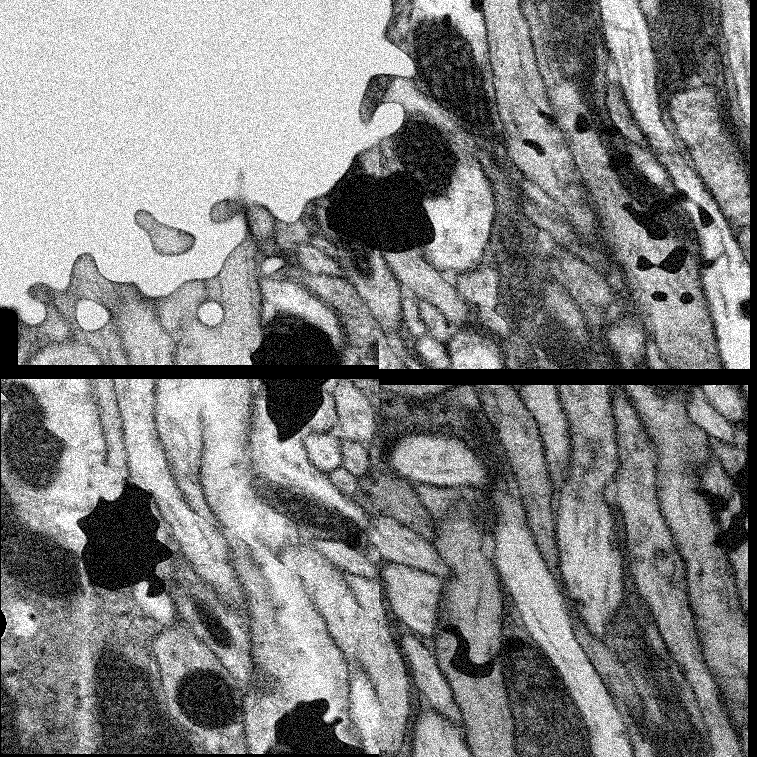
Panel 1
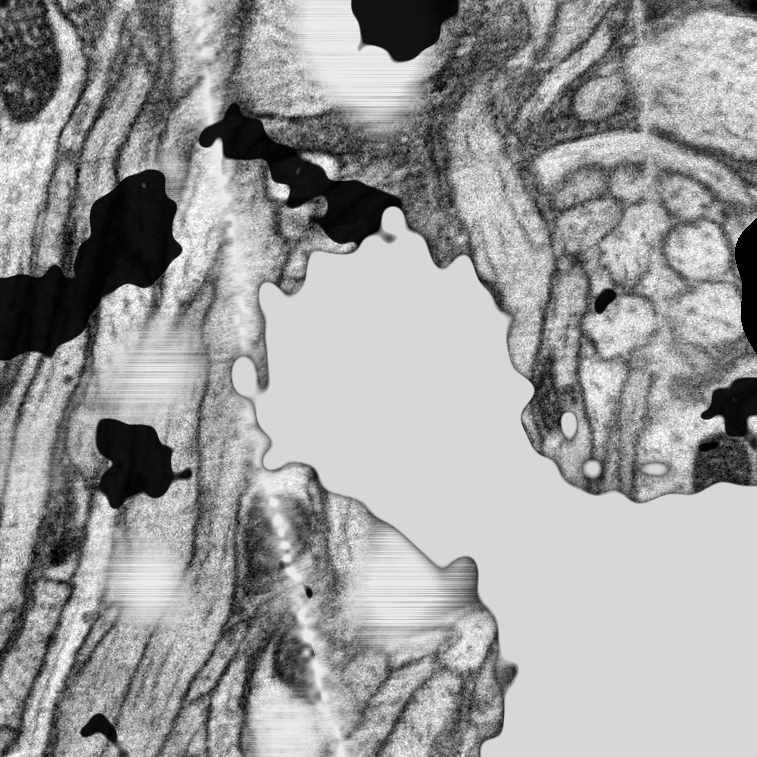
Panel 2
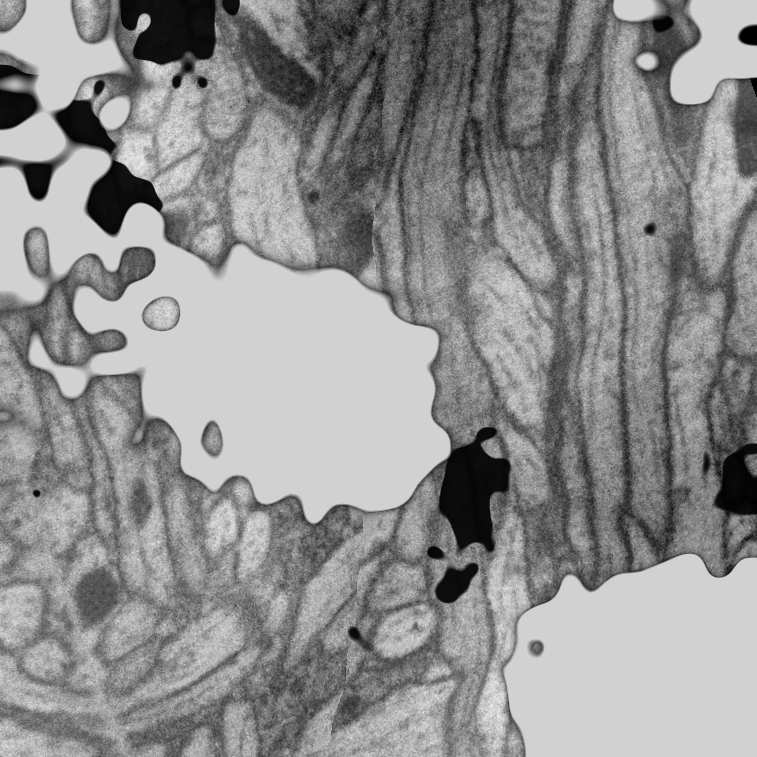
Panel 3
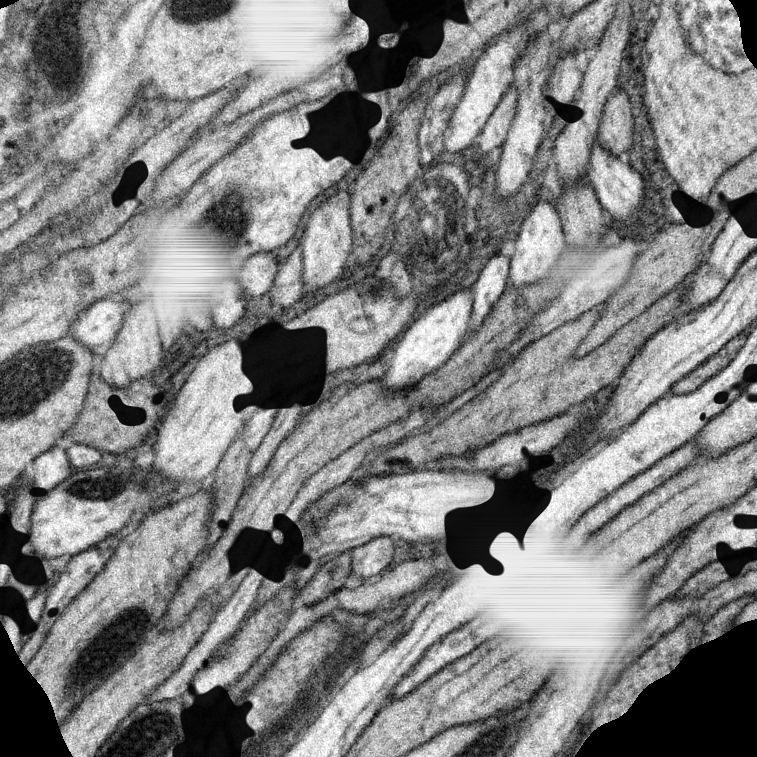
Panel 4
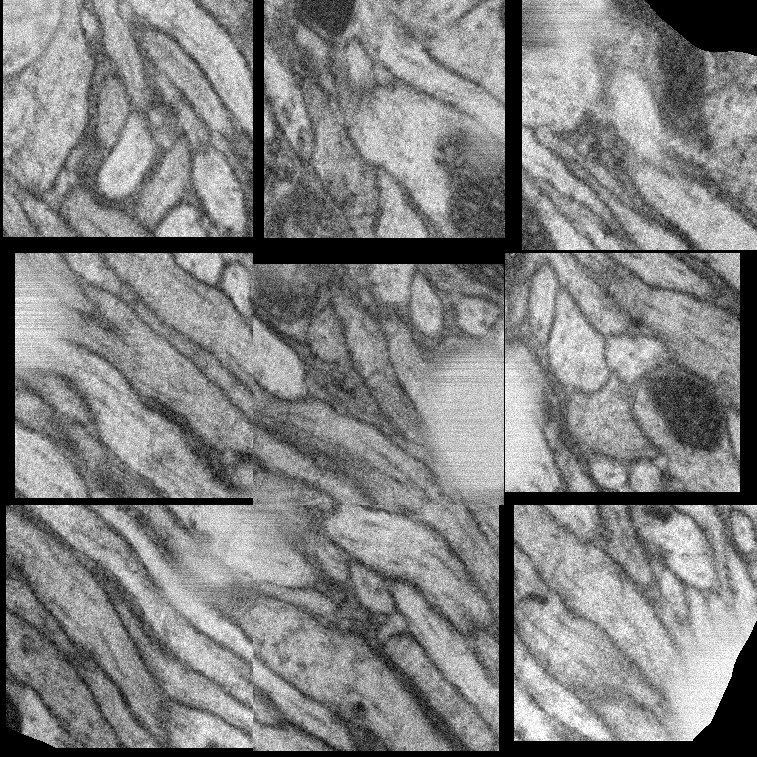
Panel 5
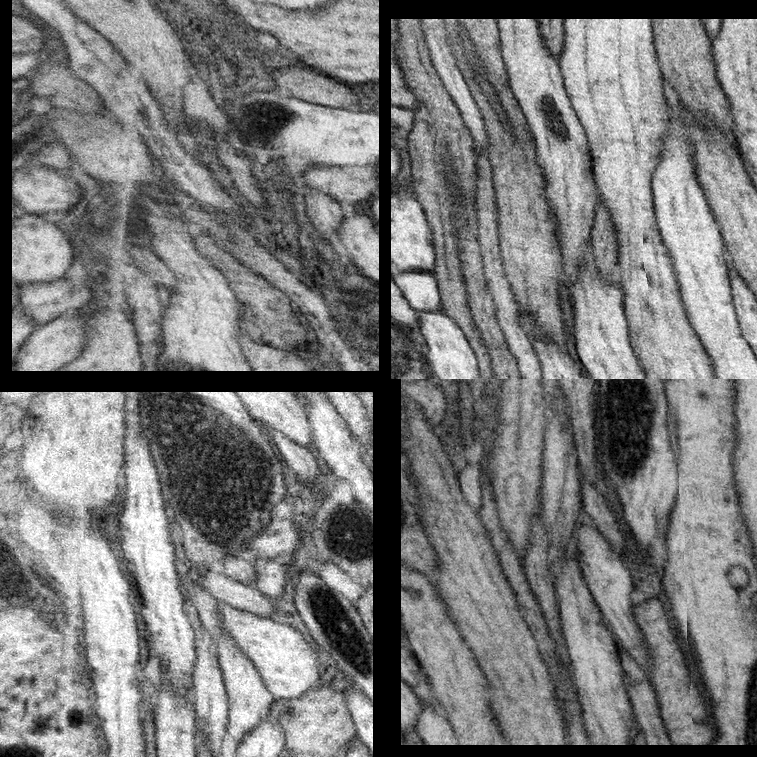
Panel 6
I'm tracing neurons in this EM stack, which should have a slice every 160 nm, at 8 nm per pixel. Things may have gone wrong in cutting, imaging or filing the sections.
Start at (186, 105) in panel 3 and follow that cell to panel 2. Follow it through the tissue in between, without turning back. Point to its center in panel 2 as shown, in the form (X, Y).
(379, 712)

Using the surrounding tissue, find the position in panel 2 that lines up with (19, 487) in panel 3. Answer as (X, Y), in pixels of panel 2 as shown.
(672, 380)

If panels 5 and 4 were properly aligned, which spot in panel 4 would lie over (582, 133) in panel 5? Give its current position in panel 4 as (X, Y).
(160, 99)

